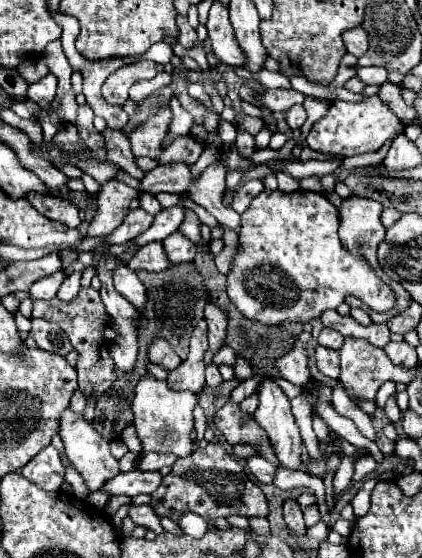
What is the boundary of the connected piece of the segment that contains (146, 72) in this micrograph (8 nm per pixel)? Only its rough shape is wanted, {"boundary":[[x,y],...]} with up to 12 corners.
{"boundary":[[157,63],[123,65],[103,83],[103,99],[123,105],[133,81],[153,79]]}

